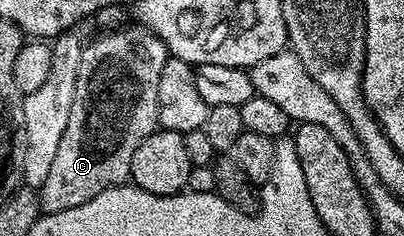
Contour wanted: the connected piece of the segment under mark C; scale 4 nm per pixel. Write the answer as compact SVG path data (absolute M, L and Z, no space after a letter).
M141 24L102 34L95 42L87 41L82 47L80 72L76 72L76 96L72 96L72 113L68 115L68 128L60 140L60 149L52 160L48 180L40 188L40 206L47 214L76 208L113 186L125 186L131 181L130 169L136 148L159 129L158 93L160 74L168 57L164 45L151 30Z

